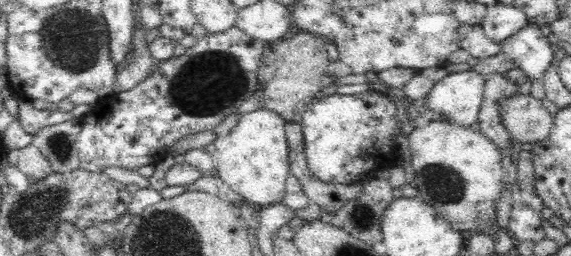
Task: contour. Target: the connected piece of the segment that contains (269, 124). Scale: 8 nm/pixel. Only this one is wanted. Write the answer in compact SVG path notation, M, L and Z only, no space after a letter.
M263 106L248 113L239 113L238 123L232 125L230 131L220 134L213 142L215 151L213 160L219 177L230 187L243 196L246 201L265 207L280 203L285 191L285 182L289 172L289 148L285 133L285 120L273 110Z

